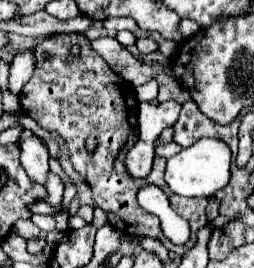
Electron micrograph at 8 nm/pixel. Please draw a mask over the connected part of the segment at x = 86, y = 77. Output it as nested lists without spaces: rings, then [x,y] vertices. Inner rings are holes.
[[[77,33],[51,35],[41,43],[37,43],[33,47],[33,53],[35,53],[35,71],[19,95],[21,109],[41,127],[63,135],[71,151],[71,163],[75,171],[87,179],[89,187],[93,189],[95,205],[107,213],[109,223],[123,235],[153,237],[159,239],[165,247],[171,247],[171,241],[161,231],[159,219],[141,209],[137,203],[137,191],[143,185],[157,185],[169,197],[173,211],[177,211],[191,225],[191,235],[195,237],[197,229],[201,229],[207,223],[205,217],[207,199],[187,199],[171,193],[167,189],[167,183],[163,181],[165,159],[155,159],[149,177],[139,181],[131,179],[125,171],[123,157],[127,155],[127,149],[139,141],[137,97],[133,87],[127,85],[127,81],[123,81],[119,73],[107,67],[107,63],[99,57],[99,53],[95,53],[89,47],[89,41],[83,35]],[[75,43],[81,47],[79,55],[71,55],[67,51],[67,45]],[[91,135],[99,137],[99,149],[93,155],[89,155],[87,149],[83,149],[85,139]]]

